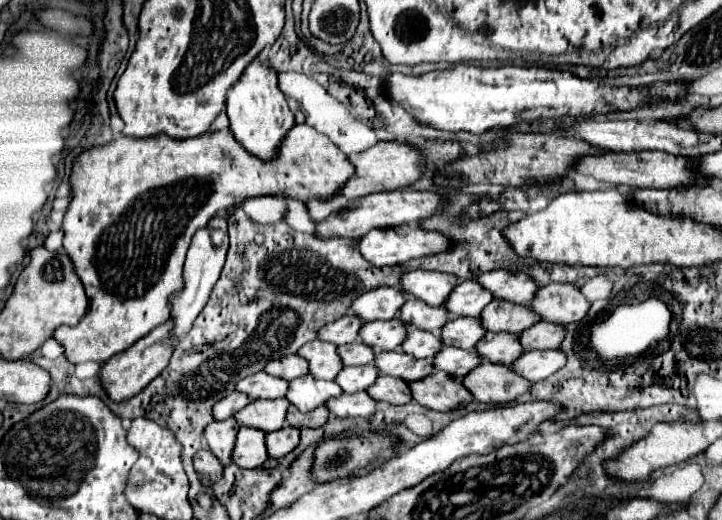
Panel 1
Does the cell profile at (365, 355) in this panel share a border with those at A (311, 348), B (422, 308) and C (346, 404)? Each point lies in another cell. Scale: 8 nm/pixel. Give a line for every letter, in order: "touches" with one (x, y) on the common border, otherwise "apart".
A: touches (339, 356)
B: apart
C: apart

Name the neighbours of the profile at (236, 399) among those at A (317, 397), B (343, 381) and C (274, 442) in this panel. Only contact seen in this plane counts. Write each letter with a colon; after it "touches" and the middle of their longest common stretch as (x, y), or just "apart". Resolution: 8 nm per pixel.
A: apart
B: apart
C: apart

